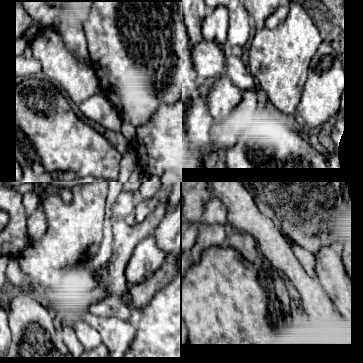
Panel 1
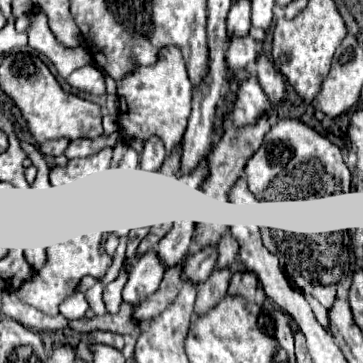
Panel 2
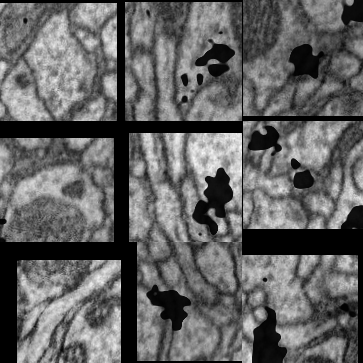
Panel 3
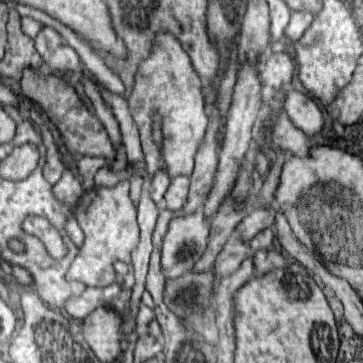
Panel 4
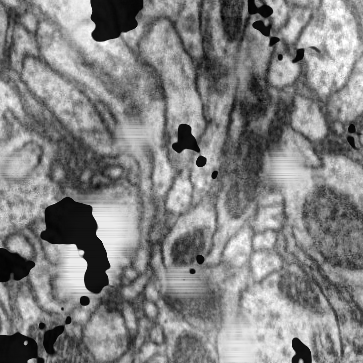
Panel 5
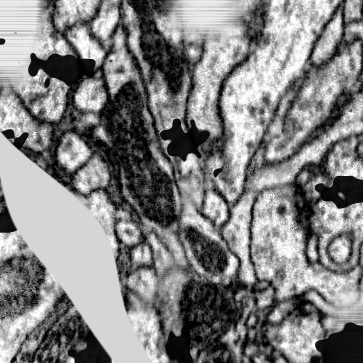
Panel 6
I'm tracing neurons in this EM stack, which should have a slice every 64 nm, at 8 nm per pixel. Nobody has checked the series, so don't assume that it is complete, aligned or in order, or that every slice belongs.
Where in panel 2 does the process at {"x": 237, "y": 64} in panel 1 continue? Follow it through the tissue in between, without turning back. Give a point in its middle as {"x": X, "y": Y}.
{"x": 273, "y": 83}

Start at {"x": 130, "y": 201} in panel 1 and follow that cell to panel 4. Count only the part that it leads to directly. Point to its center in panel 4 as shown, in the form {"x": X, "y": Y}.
{"x": 160, "y": 184}

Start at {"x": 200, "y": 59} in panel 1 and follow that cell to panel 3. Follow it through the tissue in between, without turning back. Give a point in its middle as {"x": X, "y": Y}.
{"x": 112, "y": 86}

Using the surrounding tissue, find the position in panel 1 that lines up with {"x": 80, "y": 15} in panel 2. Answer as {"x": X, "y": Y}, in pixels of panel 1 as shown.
{"x": 92, "y": 44}

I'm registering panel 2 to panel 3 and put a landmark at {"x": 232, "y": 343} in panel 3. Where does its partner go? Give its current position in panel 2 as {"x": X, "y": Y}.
{"x": 126, "y": 350}

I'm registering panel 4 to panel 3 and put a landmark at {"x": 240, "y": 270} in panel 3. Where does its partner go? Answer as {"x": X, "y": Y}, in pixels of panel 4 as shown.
{"x": 155, "y": 254}

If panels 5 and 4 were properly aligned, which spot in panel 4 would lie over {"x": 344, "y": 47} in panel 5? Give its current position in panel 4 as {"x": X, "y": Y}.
{"x": 344, "y": 47}

